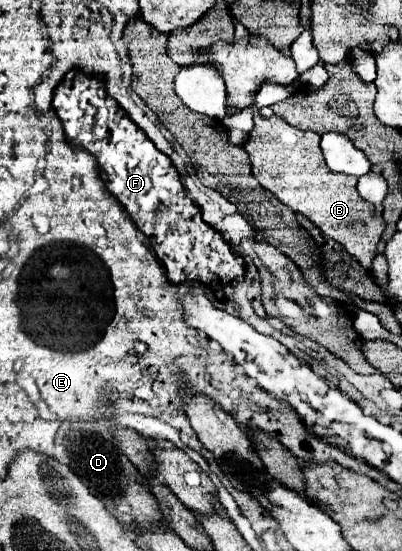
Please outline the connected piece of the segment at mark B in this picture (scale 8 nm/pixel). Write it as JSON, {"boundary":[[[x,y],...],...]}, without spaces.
{"boundary":[[[255,112],[253,120],[255,126],[249,132],[249,140],[243,148],[249,154],[257,182],[273,192],[293,212],[307,216],[317,228],[321,228],[323,234],[337,240],[361,262],[365,270],[369,270],[373,258],[377,256],[377,244],[385,230],[385,222],[375,206],[359,196],[357,178],[331,172],[325,166],[319,148],[319,134],[293,128],[279,116],[263,118],[259,112]]]}

